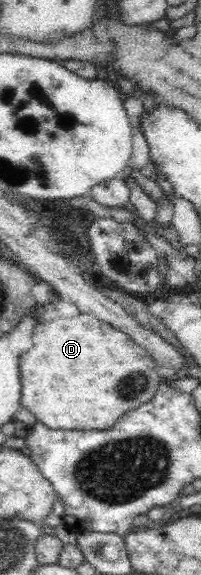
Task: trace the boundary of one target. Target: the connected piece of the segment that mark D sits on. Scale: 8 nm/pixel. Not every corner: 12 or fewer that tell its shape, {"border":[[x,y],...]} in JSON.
{"border":[[94,314],[37,324],[20,403],[110,429],[164,374]]}

